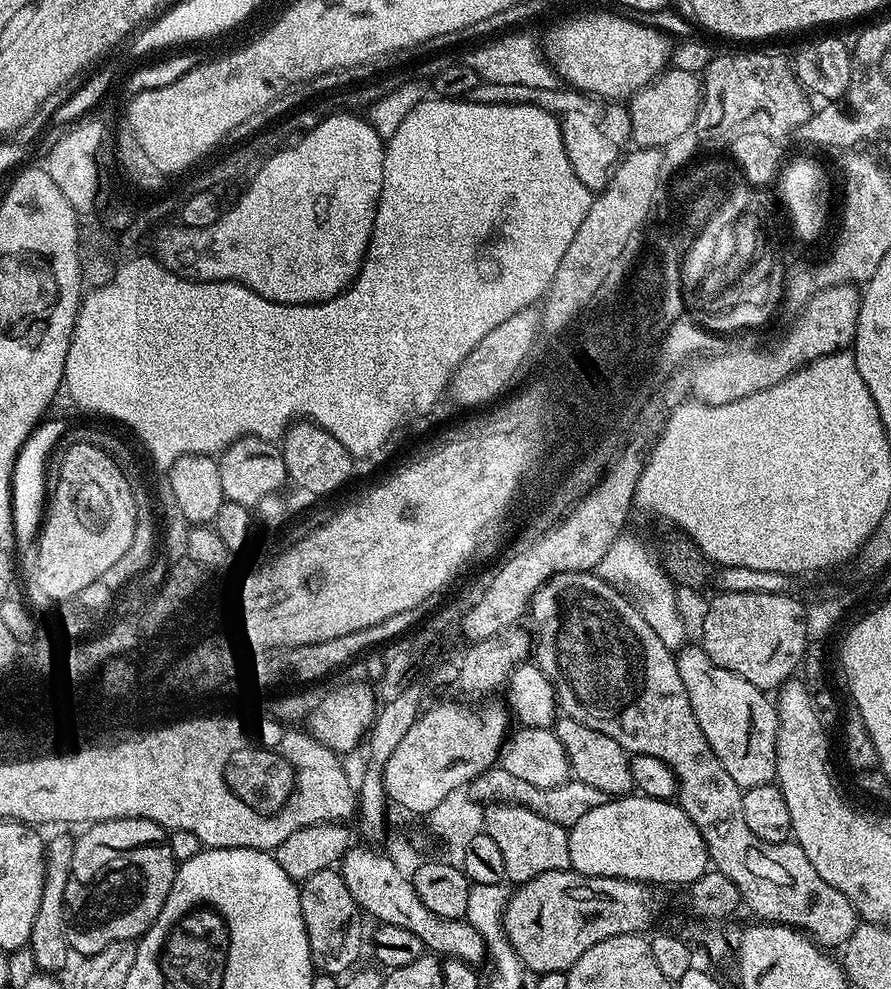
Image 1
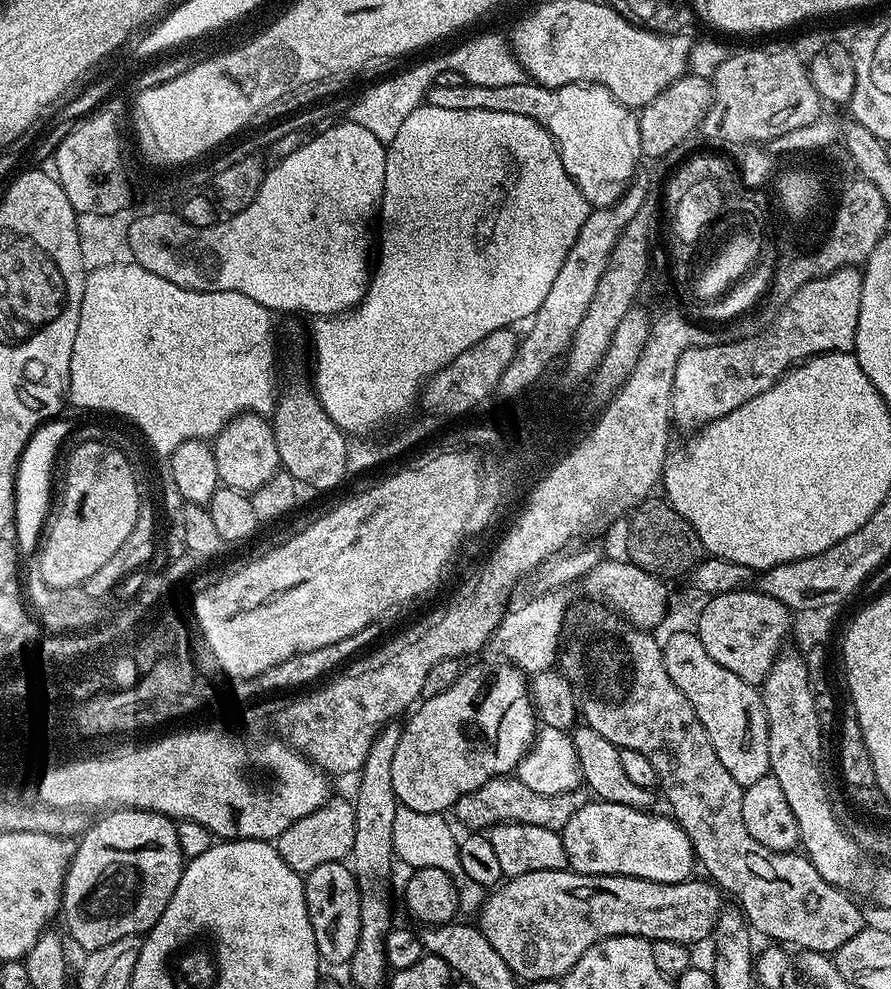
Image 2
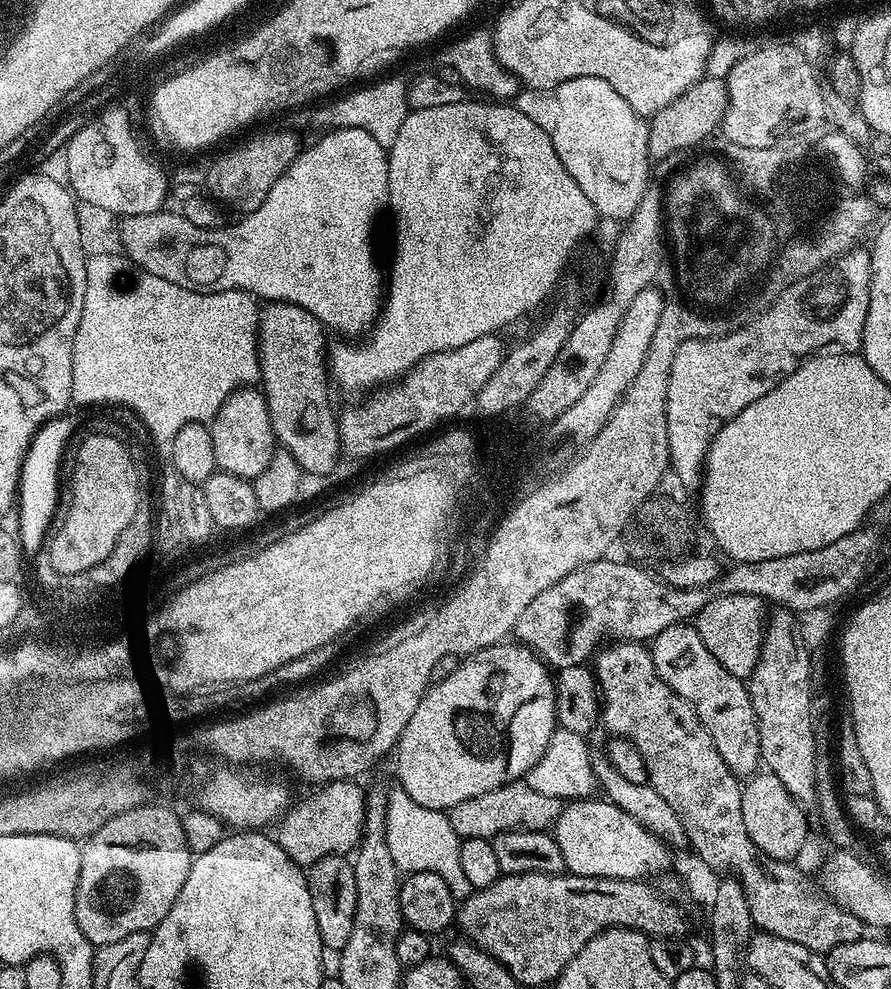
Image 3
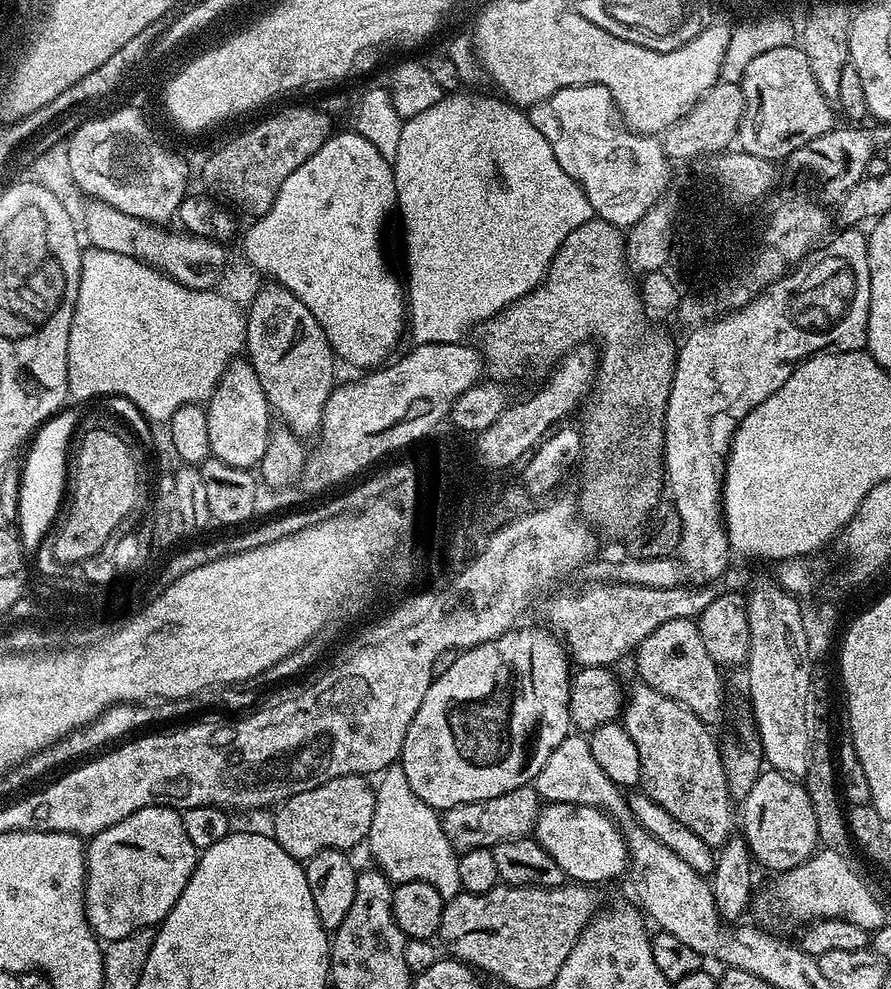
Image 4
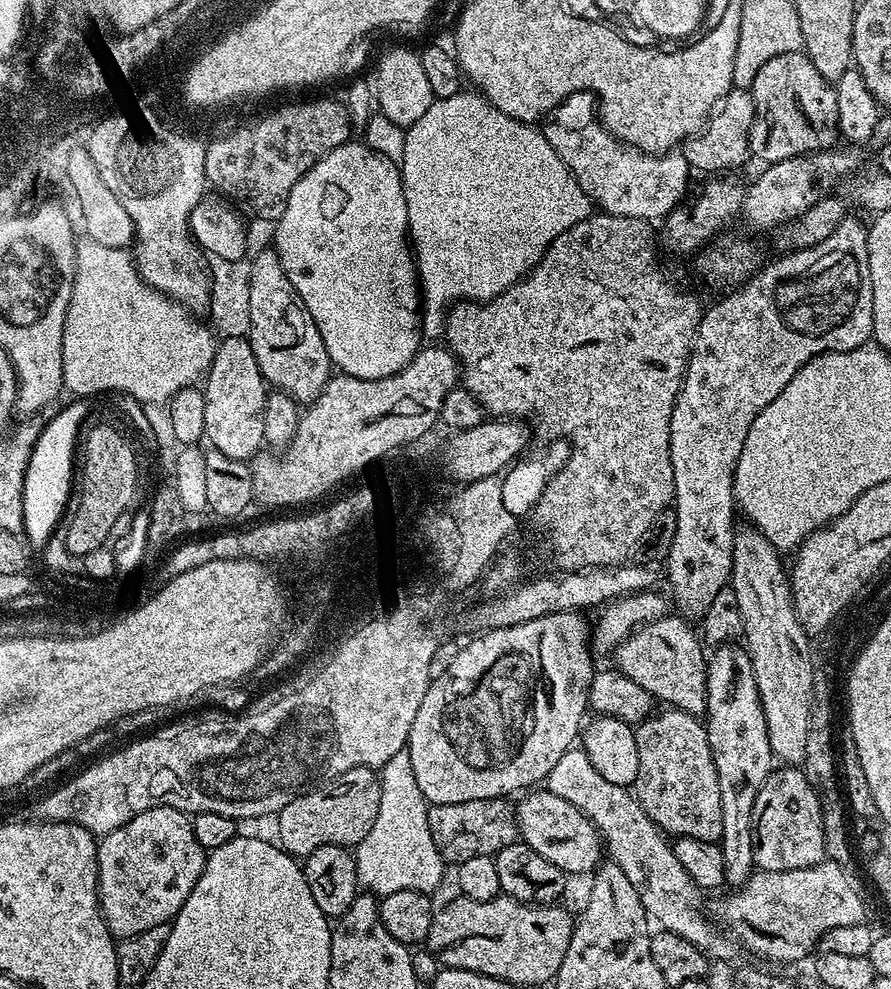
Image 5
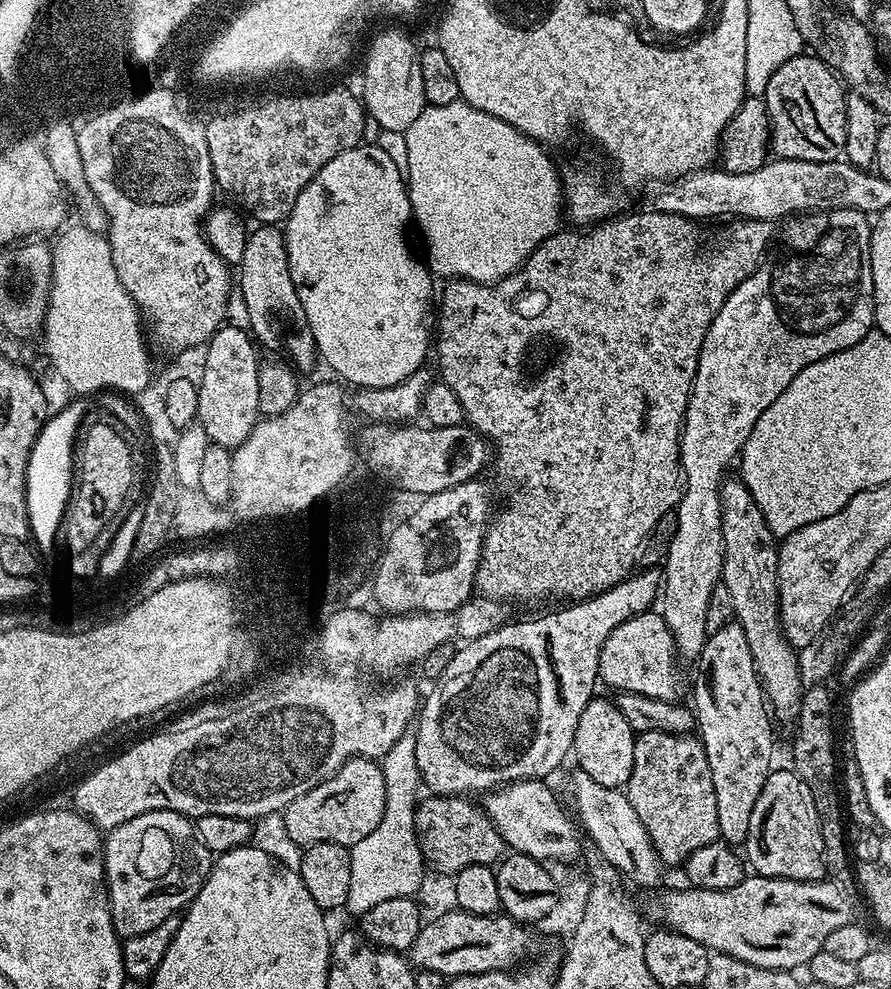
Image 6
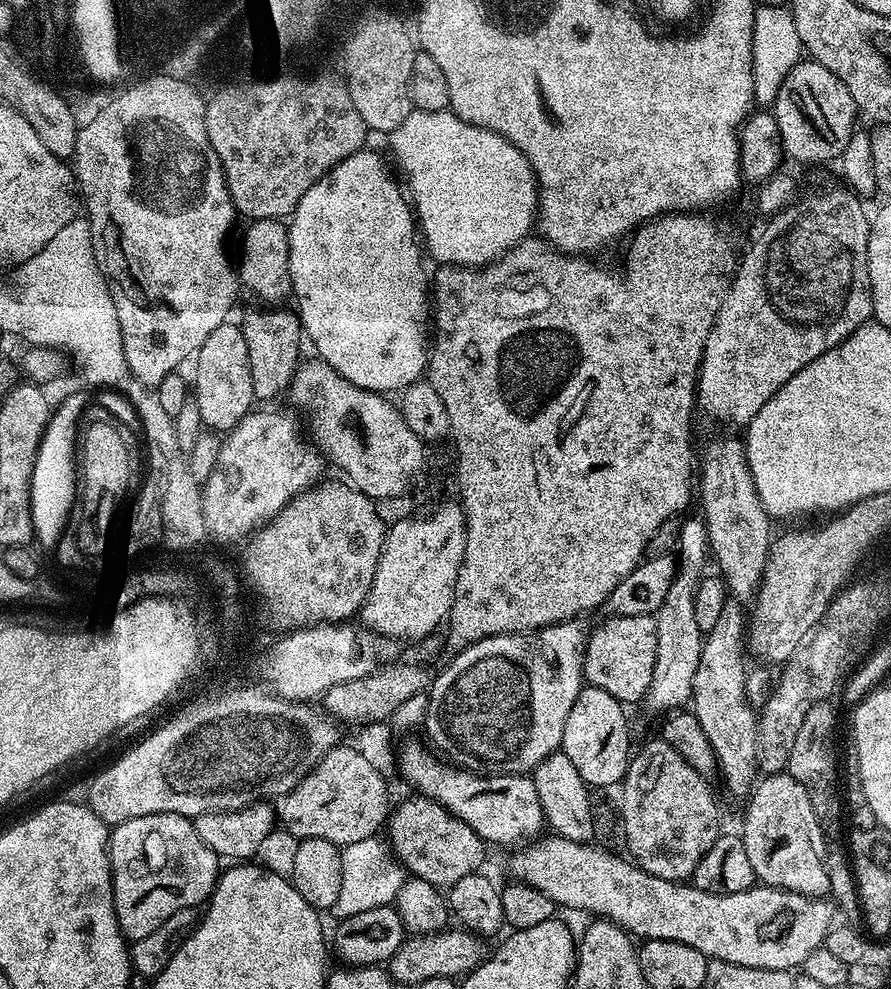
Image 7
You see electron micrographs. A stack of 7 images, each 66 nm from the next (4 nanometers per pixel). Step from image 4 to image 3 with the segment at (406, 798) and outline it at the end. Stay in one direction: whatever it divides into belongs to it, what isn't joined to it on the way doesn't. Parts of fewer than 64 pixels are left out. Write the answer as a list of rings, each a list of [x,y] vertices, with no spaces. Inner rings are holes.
[[[393,787],[386,802],[385,838],[390,855],[401,873],[438,874],[438,878],[442,878],[442,882],[450,886],[457,902],[463,902],[472,895],[474,889],[462,870],[462,861],[458,859],[461,839],[454,826],[450,826],[447,811],[418,806],[418,802],[414,802],[414,798],[410,798],[404,788]]]

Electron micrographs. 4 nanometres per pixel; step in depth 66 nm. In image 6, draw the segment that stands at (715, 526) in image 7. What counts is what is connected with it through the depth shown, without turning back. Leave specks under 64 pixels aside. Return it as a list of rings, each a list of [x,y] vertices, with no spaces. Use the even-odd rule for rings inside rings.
[[[725,479],[720,486],[720,509],[722,510],[722,542],[724,543],[724,565],[722,566],[722,586],[730,590],[730,602],[734,620],[745,631],[746,639],[753,654],[754,666],[763,688],[763,693],[775,719],[795,721],[800,715],[802,683],[799,672],[797,649],[788,643],[780,626],[780,587],[778,586],[778,540],[772,535],[770,526],[758,510],[750,490],[743,479]]]

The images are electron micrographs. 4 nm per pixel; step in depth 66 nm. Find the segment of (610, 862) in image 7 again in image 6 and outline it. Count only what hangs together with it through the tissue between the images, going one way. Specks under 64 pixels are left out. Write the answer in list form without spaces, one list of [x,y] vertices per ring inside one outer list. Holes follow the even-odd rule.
[[[748,874],[742,882],[738,882],[738,886],[730,886],[725,892],[709,888],[683,887],[661,894],[660,901],[652,912],[653,918],[661,920],[665,929],[686,934],[686,938],[694,938],[694,942],[708,949],[709,953],[721,952],[763,968],[803,969],[810,962],[810,958],[814,958],[814,954],[822,951],[826,938],[830,938],[834,930],[851,924],[854,920],[852,904],[844,893],[847,891],[828,878],[787,880]]]

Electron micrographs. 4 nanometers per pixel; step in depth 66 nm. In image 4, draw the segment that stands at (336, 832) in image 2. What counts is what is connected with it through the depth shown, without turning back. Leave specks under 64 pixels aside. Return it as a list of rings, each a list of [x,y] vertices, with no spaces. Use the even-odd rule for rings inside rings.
[[[367,775],[346,776],[334,778],[324,785],[318,786],[309,792],[294,794],[289,800],[275,809],[276,817],[272,820],[271,835],[294,859],[307,862],[316,852],[327,848],[352,850],[355,844],[363,845],[368,838],[370,822],[374,822],[374,802],[376,801],[375,787],[370,783]]]

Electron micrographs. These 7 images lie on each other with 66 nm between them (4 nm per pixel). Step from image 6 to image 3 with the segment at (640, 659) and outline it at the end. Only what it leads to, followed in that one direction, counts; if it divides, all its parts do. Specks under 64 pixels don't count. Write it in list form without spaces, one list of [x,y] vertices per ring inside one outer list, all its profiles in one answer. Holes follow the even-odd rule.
[[[688,622],[662,630],[662,634],[651,641],[650,651],[662,682],[666,682],[674,694],[692,705],[726,766],[730,766],[737,778],[755,776],[762,764],[760,727],[747,683],[741,677],[730,674],[730,670],[726,670],[726,666],[722,666],[710,650],[706,650],[698,630]]]

